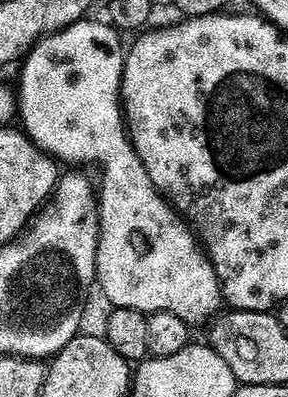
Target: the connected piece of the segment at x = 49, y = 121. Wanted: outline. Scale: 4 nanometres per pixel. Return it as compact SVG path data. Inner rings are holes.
M81 21L79 23L75 23L73 27L67 27L64 31L57 31L55 35L49 35L47 39L40 40L39 43L36 44L35 47L32 48L31 51L28 52L26 58L23 60L22 68L24 67L24 72L20 75L20 114L19 118L24 119L24 124L22 124L23 130L26 132L28 138L35 141L44 151L47 151L49 155L55 157L57 160L63 161L65 159L68 163L100 163L100 167L104 170L104 191L102 187L102 194L98 199L98 206L100 209L100 256L98 257L98 265L96 266L98 272L98 287L99 290L104 290L104 295L106 298L112 302L111 306L113 308L125 307L126 309L134 309L135 311L143 311L151 313L153 311L169 311L170 313L174 313L174 317L182 317L185 319L189 325L197 325L196 323L204 323L207 319L215 320L217 316L221 314L220 306L223 308L225 306L226 300L224 297L223 290L220 286L220 279L216 275L216 271L212 268L212 260L208 258L207 254L202 250L201 244L198 242L197 236L194 234L193 228L189 226L187 222L178 214L175 207L172 206L171 203L168 202L167 199L164 198L163 195L157 191L156 186L154 185L154 181L150 181L150 173L146 173L146 165L142 165L142 161L138 157L138 153L135 149L132 148L131 142L128 138L128 132L126 130L126 119L122 114L122 84L124 82L124 61L126 58L126 43L124 47L124 43L122 40L121 32L117 31L115 27L109 25L107 22L101 21L101 23L88 23L89 21Z

